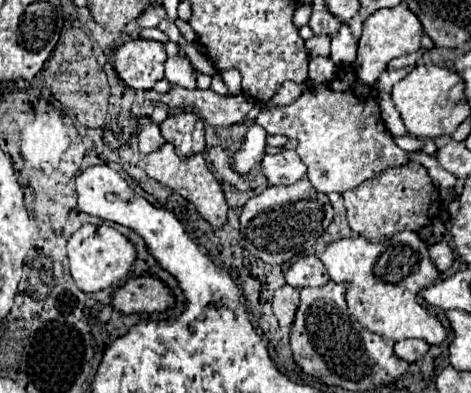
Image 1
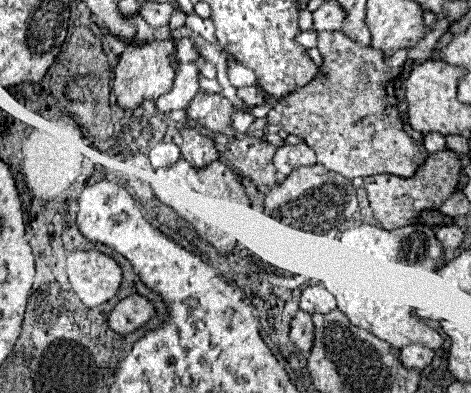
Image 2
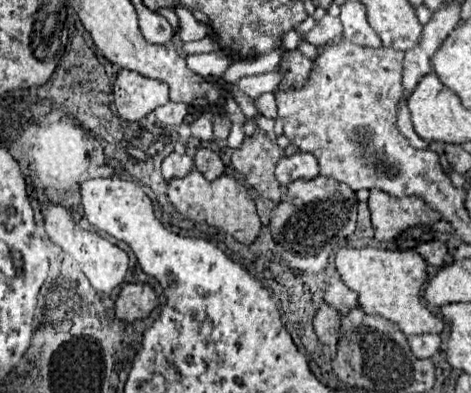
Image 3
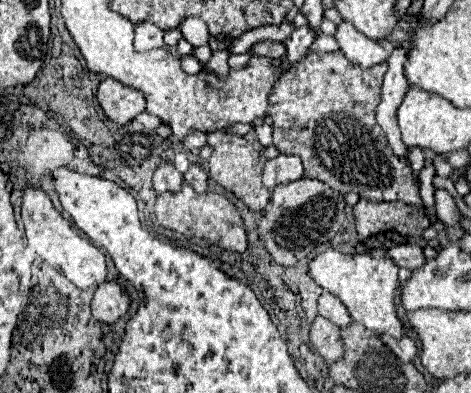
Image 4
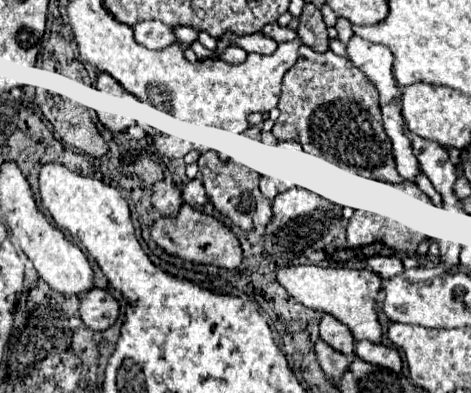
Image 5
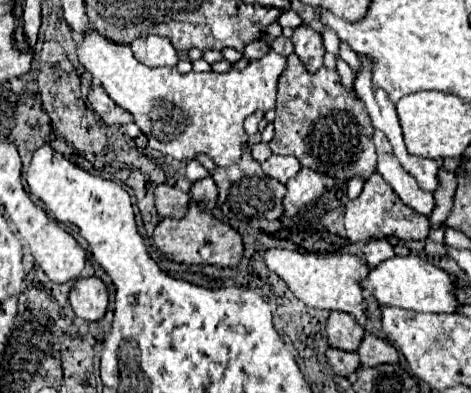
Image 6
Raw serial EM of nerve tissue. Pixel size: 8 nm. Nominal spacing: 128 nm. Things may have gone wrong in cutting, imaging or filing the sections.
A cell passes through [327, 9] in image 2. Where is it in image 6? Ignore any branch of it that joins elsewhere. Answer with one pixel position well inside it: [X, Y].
[193, 114]

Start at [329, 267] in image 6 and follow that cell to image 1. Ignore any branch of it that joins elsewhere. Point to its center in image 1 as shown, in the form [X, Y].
[383, 280]

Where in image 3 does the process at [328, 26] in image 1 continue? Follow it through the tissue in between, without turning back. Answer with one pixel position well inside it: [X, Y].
[347, 114]

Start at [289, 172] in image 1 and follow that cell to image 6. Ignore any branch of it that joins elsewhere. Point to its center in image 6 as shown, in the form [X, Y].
[280, 168]

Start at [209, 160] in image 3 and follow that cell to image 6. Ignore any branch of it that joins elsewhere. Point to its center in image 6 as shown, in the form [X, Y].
[205, 192]

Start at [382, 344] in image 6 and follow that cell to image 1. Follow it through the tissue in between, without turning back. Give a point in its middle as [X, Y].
[410, 351]

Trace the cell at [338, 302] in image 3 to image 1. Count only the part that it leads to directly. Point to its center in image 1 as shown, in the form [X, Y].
[309, 271]

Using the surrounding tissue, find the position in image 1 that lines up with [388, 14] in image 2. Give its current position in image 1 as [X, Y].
[377, 20]

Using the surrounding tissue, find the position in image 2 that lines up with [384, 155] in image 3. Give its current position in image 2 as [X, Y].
[378, 148]

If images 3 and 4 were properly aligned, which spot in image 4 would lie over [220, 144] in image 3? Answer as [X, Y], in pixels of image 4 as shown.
[208, 147]

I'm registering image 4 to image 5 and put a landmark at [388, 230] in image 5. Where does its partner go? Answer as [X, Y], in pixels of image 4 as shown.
[392, 217]

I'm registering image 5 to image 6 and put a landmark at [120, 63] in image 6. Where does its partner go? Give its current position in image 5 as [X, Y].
[123, 52]

